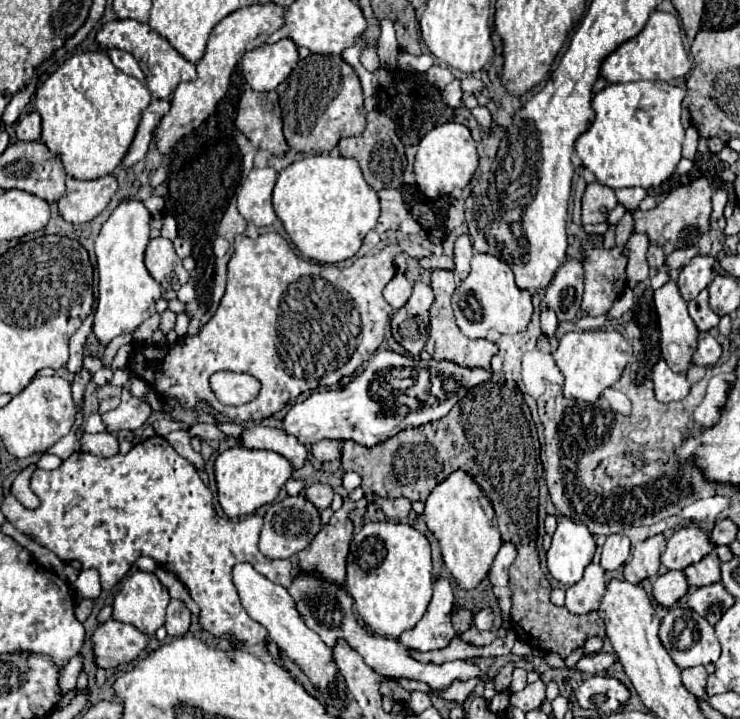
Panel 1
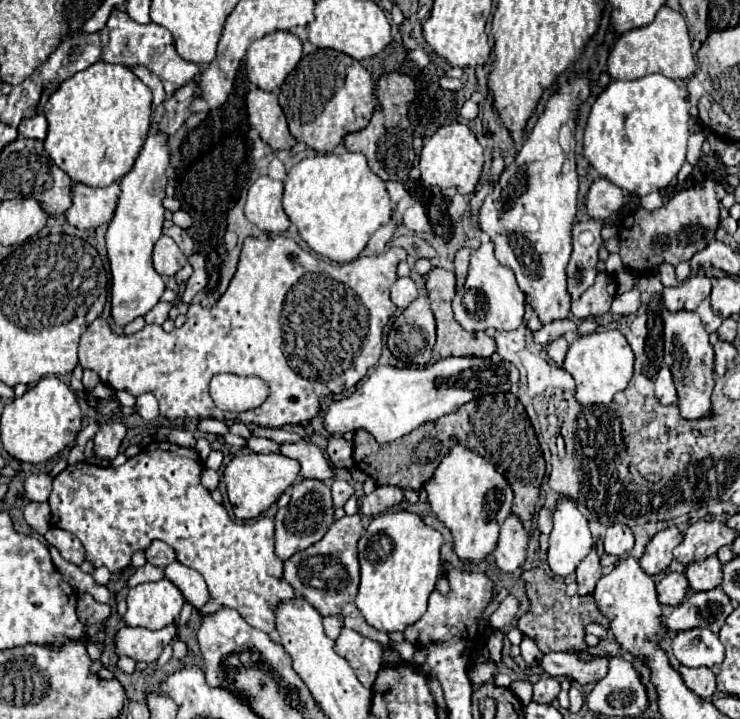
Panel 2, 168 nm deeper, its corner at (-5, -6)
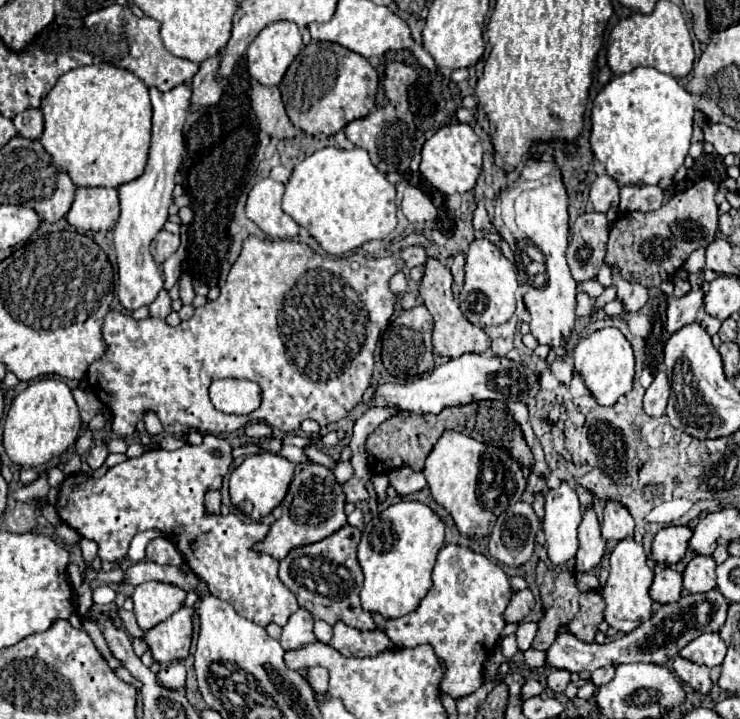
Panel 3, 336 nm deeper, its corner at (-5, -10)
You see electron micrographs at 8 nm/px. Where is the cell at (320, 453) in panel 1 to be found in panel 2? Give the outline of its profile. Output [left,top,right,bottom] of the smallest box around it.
[328,437,352,469]

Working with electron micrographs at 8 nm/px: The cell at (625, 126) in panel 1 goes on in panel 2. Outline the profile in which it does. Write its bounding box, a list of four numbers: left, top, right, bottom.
[584,73,690,195]

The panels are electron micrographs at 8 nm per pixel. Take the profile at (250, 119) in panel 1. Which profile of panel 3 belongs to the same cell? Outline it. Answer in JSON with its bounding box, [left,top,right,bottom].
[250,83,296,141]

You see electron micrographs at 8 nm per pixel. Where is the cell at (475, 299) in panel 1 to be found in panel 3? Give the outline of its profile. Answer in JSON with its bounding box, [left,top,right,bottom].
[458,239,518,327]

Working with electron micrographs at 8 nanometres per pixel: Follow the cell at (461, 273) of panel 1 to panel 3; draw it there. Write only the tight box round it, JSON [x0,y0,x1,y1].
[450,253,466,295]

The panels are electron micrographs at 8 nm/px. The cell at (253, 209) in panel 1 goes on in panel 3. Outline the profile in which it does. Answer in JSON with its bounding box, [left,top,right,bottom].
[246,177,300,239]

